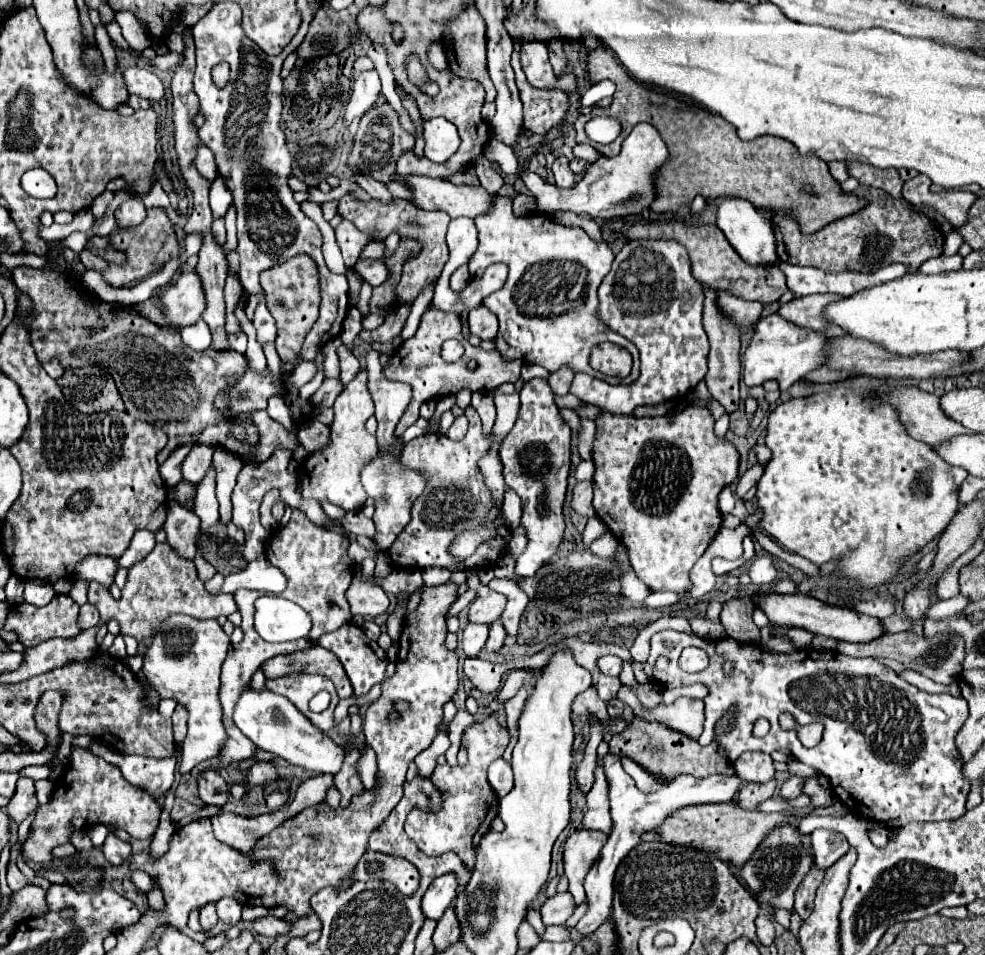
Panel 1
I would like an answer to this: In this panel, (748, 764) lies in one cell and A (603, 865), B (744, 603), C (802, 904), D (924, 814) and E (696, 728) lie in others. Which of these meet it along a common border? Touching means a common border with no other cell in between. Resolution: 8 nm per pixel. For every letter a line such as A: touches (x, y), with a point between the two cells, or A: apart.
A: touches (740, 777)
B: apart
C: apart
D: touches (751, 751)
E: apart

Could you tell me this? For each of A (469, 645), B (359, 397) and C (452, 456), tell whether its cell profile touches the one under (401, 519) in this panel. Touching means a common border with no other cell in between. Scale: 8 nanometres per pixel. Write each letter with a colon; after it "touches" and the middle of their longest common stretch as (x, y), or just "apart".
A: apart
B: touches (361, 469)
C: touches (417, 497)

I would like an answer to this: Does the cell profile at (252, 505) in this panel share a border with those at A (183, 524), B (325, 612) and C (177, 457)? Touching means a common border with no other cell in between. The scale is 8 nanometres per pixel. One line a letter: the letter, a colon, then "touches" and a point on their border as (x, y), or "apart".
A: apart
B: touches (318, 524)
C: apart

